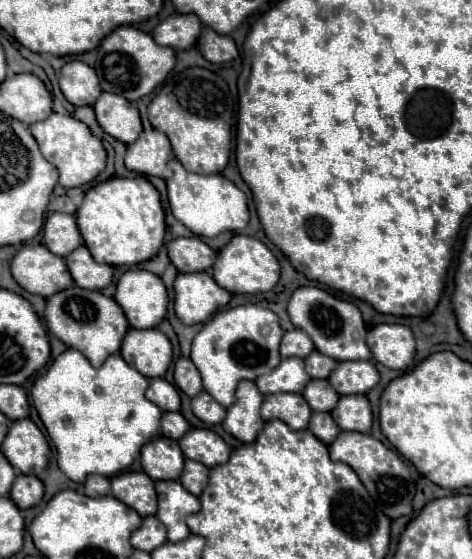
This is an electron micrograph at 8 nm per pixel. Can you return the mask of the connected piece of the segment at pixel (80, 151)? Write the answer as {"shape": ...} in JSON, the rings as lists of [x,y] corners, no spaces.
{"shape":[[[51,113],[45,121],[37,121],[29,127],[31,135],[39,143],[41,155],[53,163],[59,169],[59,185],[63,187],[79,187],[85,183],[91,183],[103,169],[107,161],[107,153],[99,139],[95,139],[89,131],[89,127],[81,121],[77,121],[71,115]]]}

